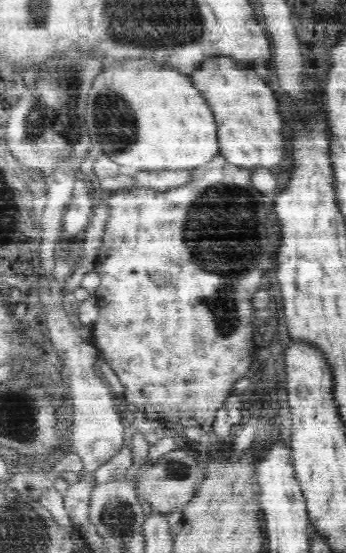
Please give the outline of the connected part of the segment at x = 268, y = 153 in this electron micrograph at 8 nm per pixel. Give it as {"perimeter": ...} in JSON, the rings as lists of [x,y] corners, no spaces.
{"perimeter":[[[211,57],[211,61],[203,61],[201,69],[190,73],[189,76],[193,78],[195,89],[198,89],[203,97],[207,97],[207,105],[215,113],[215,121],[219,121],[219,125],[217,125],[219,151],[229,163],[252,171],[255,167],[267,167],[271,170],[271,167],[275,167],[283,161],[283,143],[285,143],[283,127],[285,127],[285,123],[281,121],[281,115],[279,115],[279,103],[277,103],[271,87],[265,85],[265,80],[261,79],[261,76],[255,75],[253,68],[241,66],[233,58]]]}

